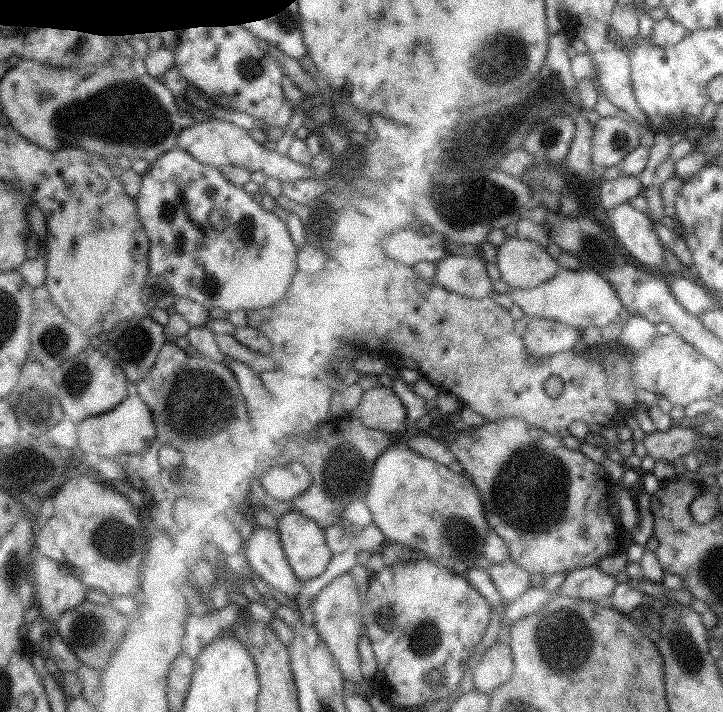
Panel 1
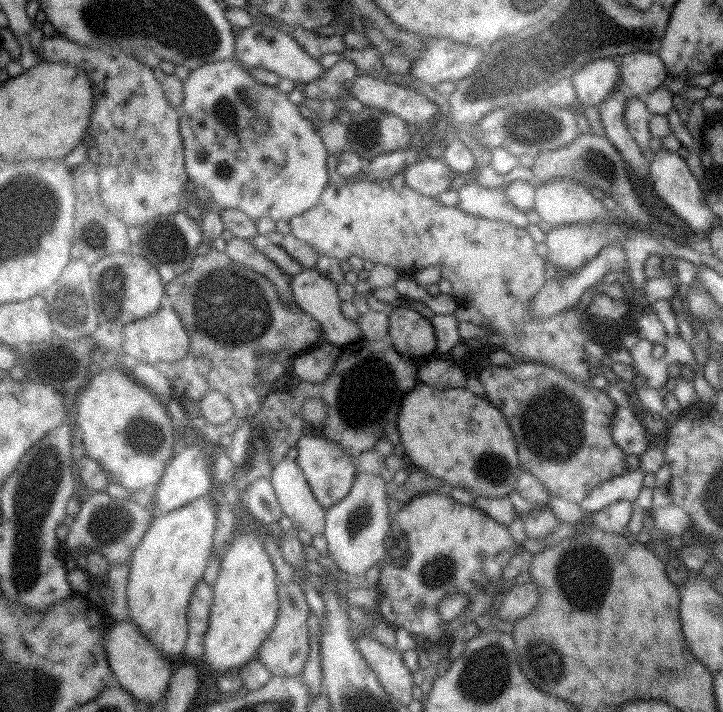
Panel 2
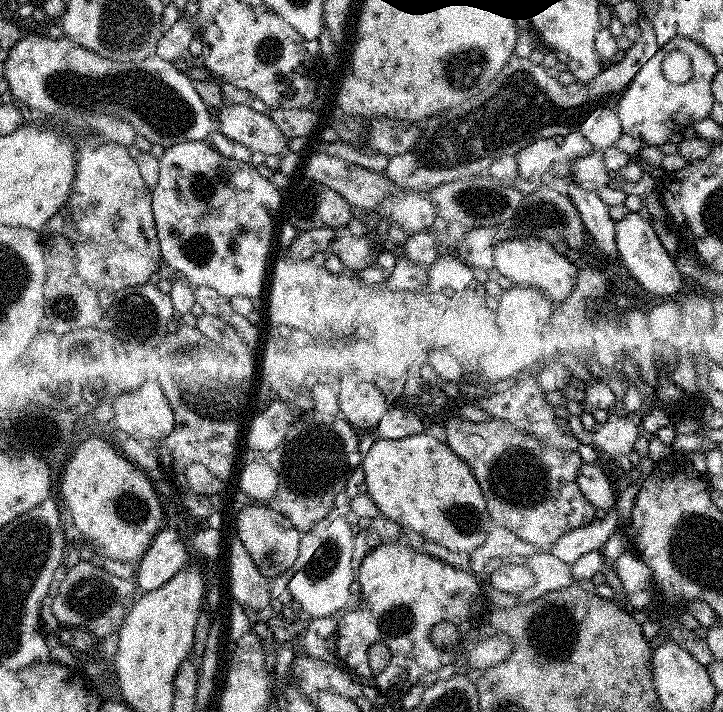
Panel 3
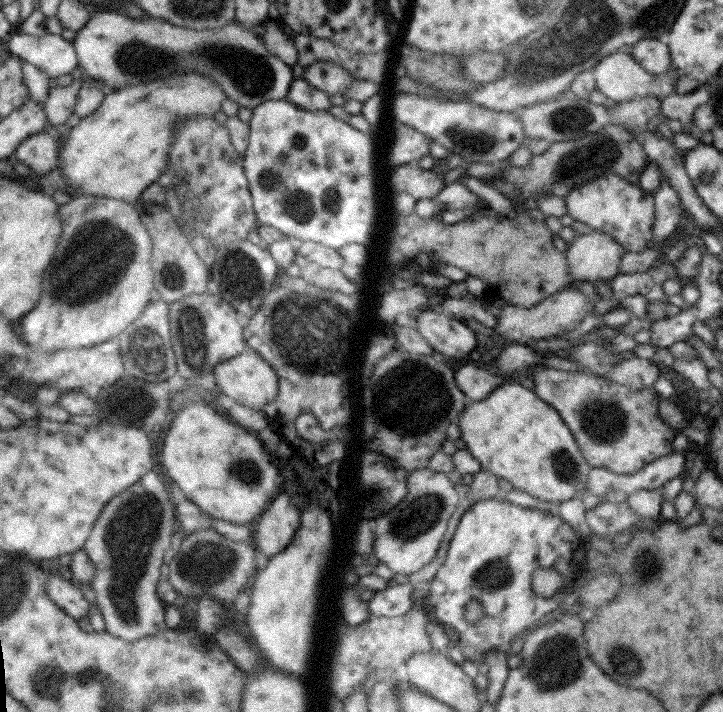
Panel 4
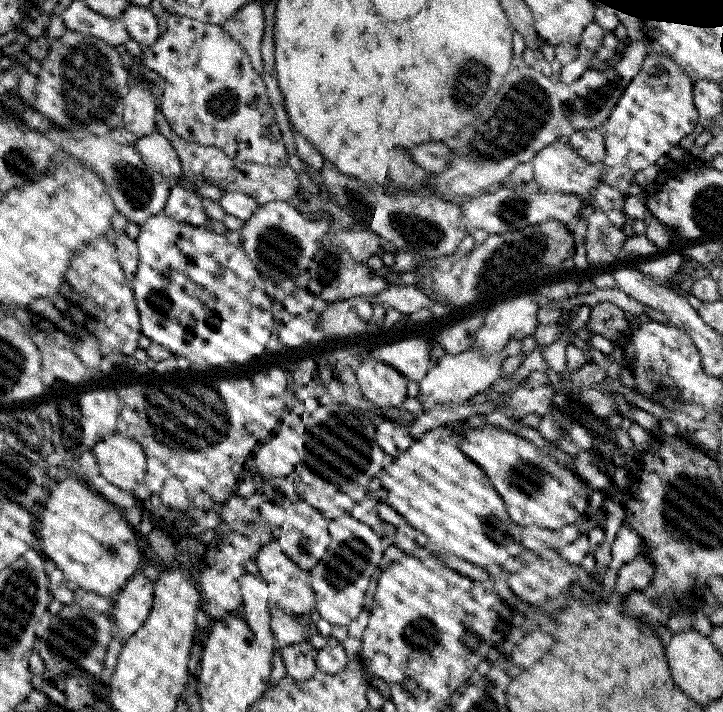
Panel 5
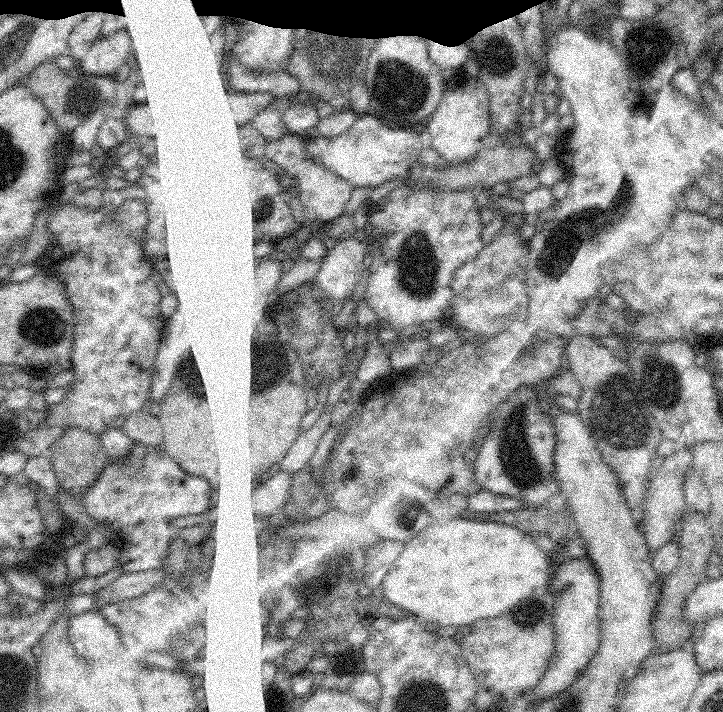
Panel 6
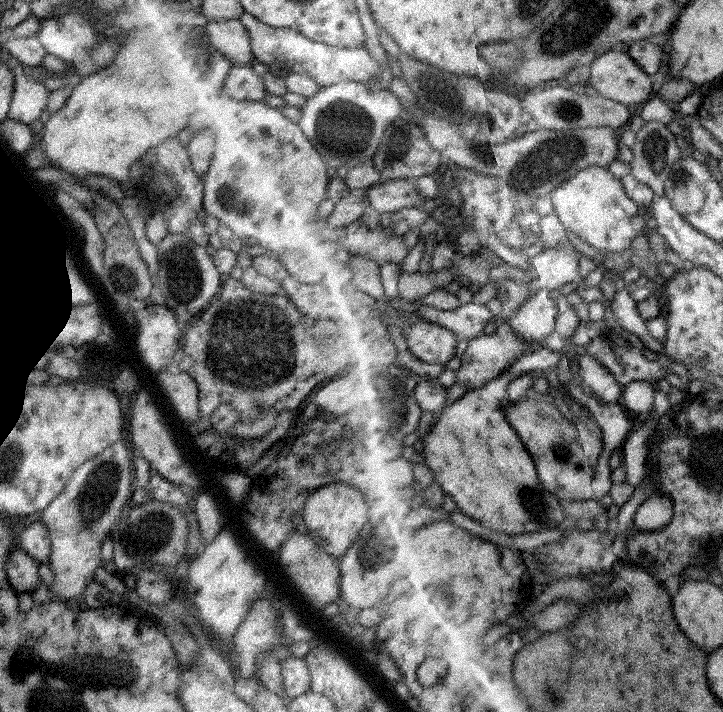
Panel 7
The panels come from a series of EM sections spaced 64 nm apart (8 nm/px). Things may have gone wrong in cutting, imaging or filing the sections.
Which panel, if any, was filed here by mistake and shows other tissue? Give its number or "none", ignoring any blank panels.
6

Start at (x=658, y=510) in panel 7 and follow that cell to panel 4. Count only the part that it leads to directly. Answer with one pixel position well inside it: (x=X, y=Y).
(x=687, y=626)

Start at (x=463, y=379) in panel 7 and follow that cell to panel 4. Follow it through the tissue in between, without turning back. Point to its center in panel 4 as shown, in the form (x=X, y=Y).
(x=560, y=315)

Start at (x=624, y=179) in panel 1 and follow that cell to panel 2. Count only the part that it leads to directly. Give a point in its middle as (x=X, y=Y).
(x=637, y=119)

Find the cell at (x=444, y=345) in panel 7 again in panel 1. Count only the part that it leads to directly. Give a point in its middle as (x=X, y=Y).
(x=380, y=408)

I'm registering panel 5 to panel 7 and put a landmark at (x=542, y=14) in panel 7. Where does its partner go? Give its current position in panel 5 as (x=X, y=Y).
(x=479, y=112)

